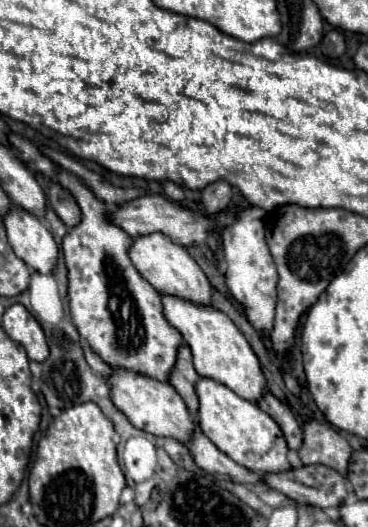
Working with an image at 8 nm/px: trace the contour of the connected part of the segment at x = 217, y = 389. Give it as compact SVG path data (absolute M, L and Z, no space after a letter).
M199 378L195 392L199 398L199 428L221 452L251 472L291 470L287 462L289 448L281 428L255 402L237 396L233 390L211 378Z

